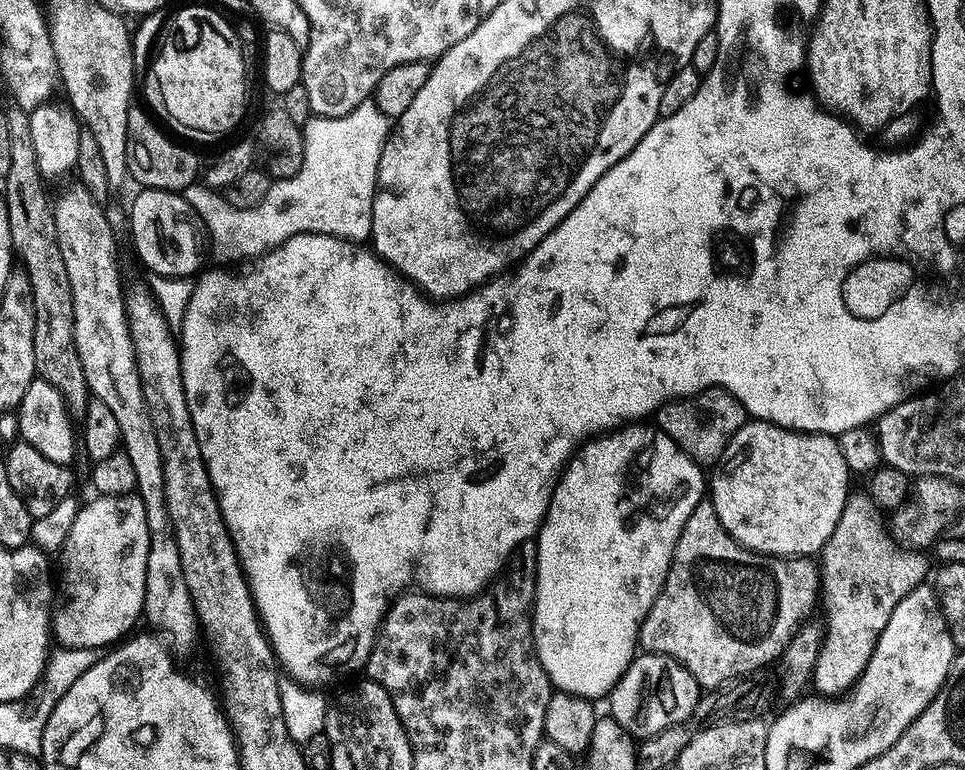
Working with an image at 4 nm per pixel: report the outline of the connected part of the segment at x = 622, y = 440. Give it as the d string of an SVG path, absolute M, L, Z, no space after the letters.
M644 422L629 424L599 437L595 442L585 443L577 451L560 473L560 479L557 480L556 488L548 503L548 513L544 516L544 522L540 525L540 531L534 540L536 600L532 604L532 642L536 656L551 680L553 689L583 696L584 699L593 702L599 701L599 696L607 697L611 693L613 686L622 678L622 674L637 655L640 622L646 618L652 603L662 590L668 568L672 564L674 546L686 526L686 518L694 514L694 506L698 506L706 496L706 476L705 473L704 476L700 473L703 472L701 465L695 464L666 433L660 431L659 427L647 428L646 425Z

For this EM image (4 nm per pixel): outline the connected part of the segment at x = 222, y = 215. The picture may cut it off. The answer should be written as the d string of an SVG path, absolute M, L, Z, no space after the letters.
M375 103L359 104L350 114L345 116L317 116L313 115L302 125L304 134L304 157L302 170L294 174L289 180L277 180L266 190L266 198L258 202L258 206L249 208L235 208L224 199L219 191L213 190L203 183L197 182L185 188L182 195L195 219L208 231L212 239L212 252L217 261L244 262L249 258L263 256L271 252L282 242L295 236L302 236L307 232L316 232L319 236L336 236L341 240L364 242L372 234L372 203L376 197L376 175L380 165L380 155L384 149L384 142L390 135L389 117L382 115Z

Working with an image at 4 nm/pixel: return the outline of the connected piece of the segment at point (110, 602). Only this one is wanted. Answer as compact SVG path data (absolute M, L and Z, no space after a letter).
M136 494L97 495L95 499L77 511L74 526L70 526L70 534L58 553L60 605L53 612L51 609L50 632L56 635L56 644L65 648L107 649L133 631L131 628L135 626L136 619L141 619L144 610L148 557L148 523L144 504Z

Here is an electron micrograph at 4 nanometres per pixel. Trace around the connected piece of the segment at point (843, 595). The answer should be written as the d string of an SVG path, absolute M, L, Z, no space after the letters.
M856 494L849 495L848 500L844 503L842 514L838 518L838 522L834 526L834 530L830 534L830 538L824 543L824 547L818 556L818 571L820 574L820 591L818 593L819 599L822 601L822 608L824 604L824 630L822 628L822 639L820 640L820 653L816 658L816 665L812 667L810 679L816 683L815 691L823 694L828 698L835 698L841 694L847 693L848 689L856 683L856 679L864 673L866 666L870 662L870 658L874 654L874 646L878 642L878 638L882 634L882 630L886 630L886 622L890 622L890 614L894 610L894 606L898 606L898 602L902 602L902 598L906 598L906 594L910 594L919 586L925 583L926 577L924 575L928 572L928 560L923 551L913 550L904 544L898 542L897 537L884 525L885 513L882 511L880 505L871 495L856 496Z

